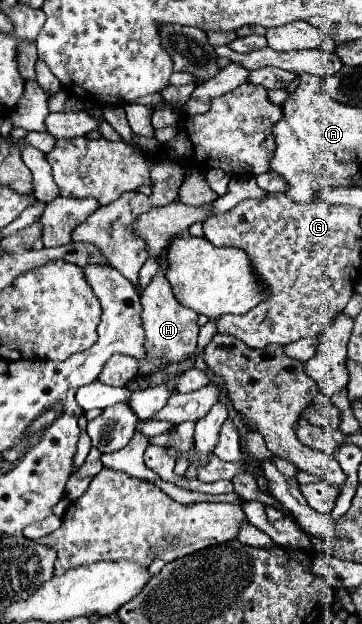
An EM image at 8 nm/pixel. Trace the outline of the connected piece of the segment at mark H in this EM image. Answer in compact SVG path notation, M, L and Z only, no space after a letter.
M160 269L154 279L148 283L148 287L142 291L140 297L142 303L142 327L146 331L146 359L140 361L138 373L156 373L166 369L174 363L184 363L194 357L196 353L196 337L198 337L198 313L186 309L178 303L178 299L172 293L170 283L164 277L164 271Z

